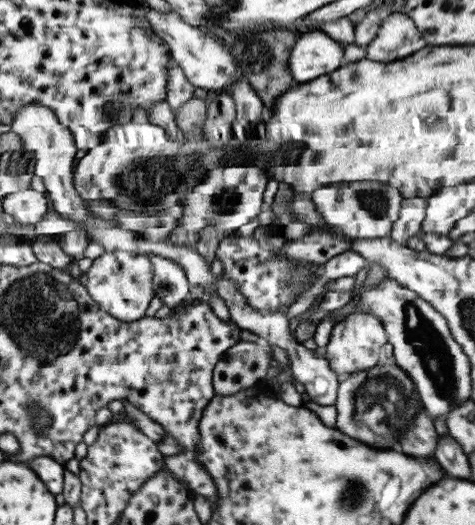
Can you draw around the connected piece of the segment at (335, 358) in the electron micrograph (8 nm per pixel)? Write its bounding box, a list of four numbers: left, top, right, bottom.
[321,313,387,378]

